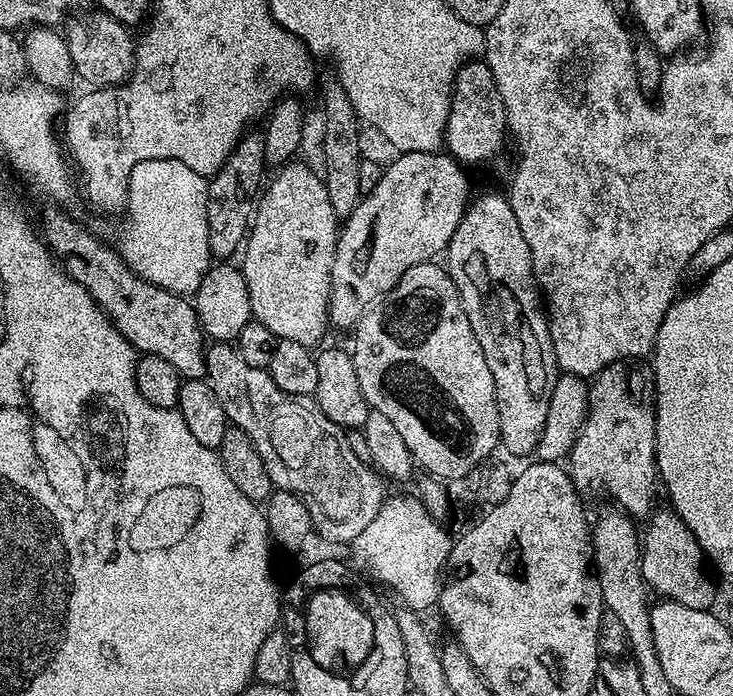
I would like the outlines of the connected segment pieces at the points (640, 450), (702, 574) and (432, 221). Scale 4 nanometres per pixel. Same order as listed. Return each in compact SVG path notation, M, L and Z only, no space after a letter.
M620 366L603 368L591 381L588 389L588 416L580 427L580 433L572 447L566 468L581 497L609 496L616 503L613 505L619 506L633 518L641 518L640 516L647 517L653 511L652 503L656 500L656 488L658 492L656 390L651 379L640 378L633 383L626 378L624 371L625 369Z
M671 510L658 512L655 513L656 520L647 521L648 536L646 532L642 540L640 573L644 576L645 584L649 589L656 591L657 588L658 591L664 592L660 594L665 600L678 600L682 606L691 608L711 609L712 580L708 577L706 557L696 544L696 536L690 534L686 522L680 520L677 512Z
M406 152L397 155L396 161L392 165L384 168L382 178L378 182L378 186L374 186L374 190L367 193L361 199L360 204L353 212L343 221L342 227L338 232L336 242L336 253L334 254L334 262L332 263L332 296L328 300L328 314L333 325L336 324L340 328L351 329L360 320L361 316L372 307L373 304L384 299L384 295L391 290L402 278L402 274L406 274L406 270L410 270L410 266L418 266L426 264L437 259L436 255L443 253L447 249L450 238L454 238L454 230L458 230L458 222L462 222L465 210L468 209L470 203L470 195L468 196L468 176L465 165L461 164L450 154L440 156L436 152Z

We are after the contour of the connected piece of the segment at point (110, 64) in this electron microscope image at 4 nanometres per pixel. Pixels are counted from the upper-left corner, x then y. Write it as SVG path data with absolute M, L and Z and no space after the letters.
M103 10L93 11L93 16L88 16L84 24L80 20L73 19L66 28L66 39L70 50L70 58L73 59L73 70L81 80L84 79L88 86L106 88L114 84L122 84L132 74L136 62L136 46L134 36L131 36L129 25L118 22L113 16Z

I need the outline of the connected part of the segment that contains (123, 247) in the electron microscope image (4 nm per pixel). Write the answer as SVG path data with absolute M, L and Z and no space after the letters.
M143 160L130 170L128 217L120 228L119 256L146 282L177 294L194 294L214 257L208 246L208 180L177 160Z

